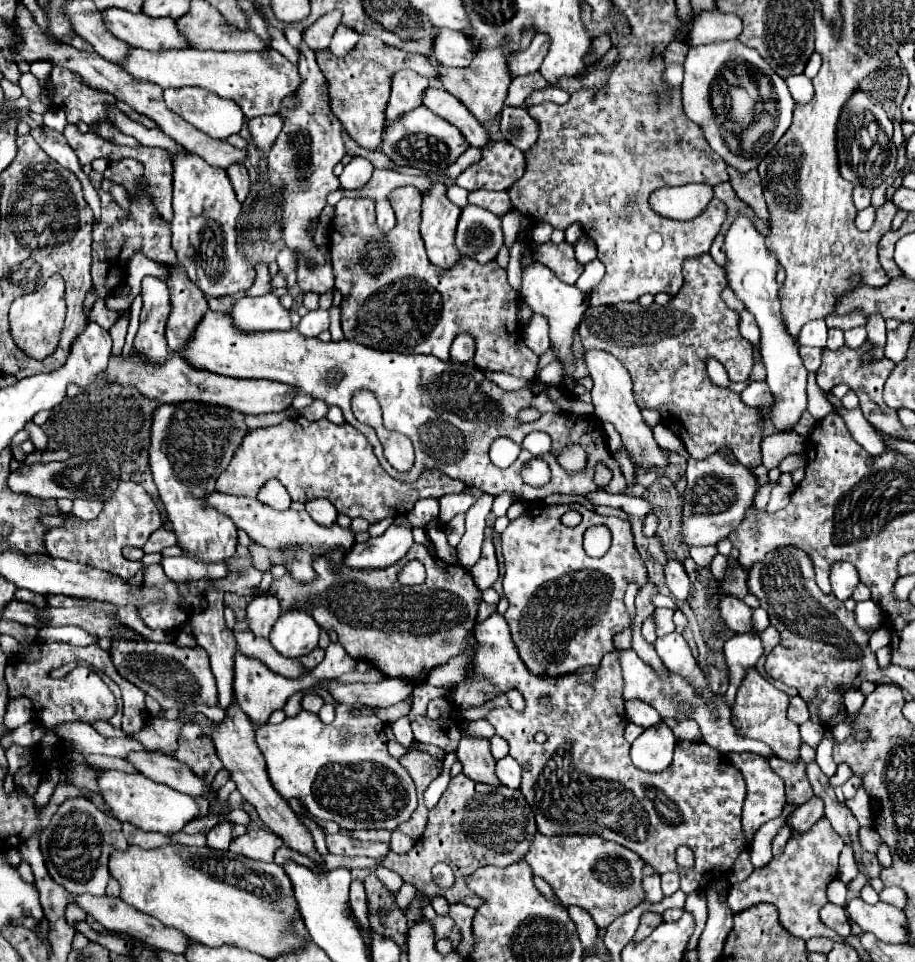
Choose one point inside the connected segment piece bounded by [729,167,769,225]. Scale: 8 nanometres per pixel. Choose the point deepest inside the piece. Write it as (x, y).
(748, 188)

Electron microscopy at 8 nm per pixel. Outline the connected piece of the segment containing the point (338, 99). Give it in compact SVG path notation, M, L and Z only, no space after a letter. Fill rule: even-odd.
M361 37L355 49L349 51L345 57L333 57L327 49L317 51L317 63L325 79L329 81L331 113L341 121L349 137L367 151L377 151L381 143L381 133L385 127L385 107L391 91L389 77L393 75L393 71L411 69L427 77L429 81L437 81L445 69L431 57L389 47L375 37Z

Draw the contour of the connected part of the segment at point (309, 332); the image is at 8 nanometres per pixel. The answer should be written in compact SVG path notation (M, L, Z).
M323 309L309 311L305 317L301 317L301 323L297 325L297 331L303 337L317 337L321 331L329 329L329 313Z

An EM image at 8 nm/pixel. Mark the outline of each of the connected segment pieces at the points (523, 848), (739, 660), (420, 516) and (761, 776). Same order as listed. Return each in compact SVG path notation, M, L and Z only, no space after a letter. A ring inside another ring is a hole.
M459 773L451 777L437 807L429 811L427 829L413 849L403 855L389 851L381 865L399 873L403 881L425 891L429 899L433 895L443 895L449 903L465 903L465 879L483 865L507 867L521 861L527 855L535 833L535 817L519 789L475 783L467 775ZM437 863L447 863L455 873L455 883L449 889L437 887L433 881L431 867Z
M759 607L753 611L751 619L751 631L745 635L733 635L725 641L723 645L723 655L725 655L725 665L729 673L729 689L727 689L727 703L733 707L735 693L741 687L747 671L757 663L757 659L763 655L763 645L761 645L761 633L769 627L769 617L767 613Z
M433 497L421 499L415 504L413 511L407 513L407 519L411 521L413 527L425 527L429 521L437 517L439 517L439 499L433 499Z
M731 753L727 755L729 761L743 773L743 779L747 783L747 797L743 805L743 827L749 837L749 843L753 839L753 833L767 821L779 817L783 813L785 797L783 797L783 779L769 767L769 761L763 759L757 753Z

